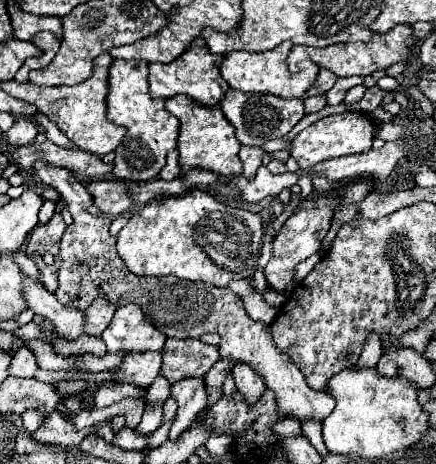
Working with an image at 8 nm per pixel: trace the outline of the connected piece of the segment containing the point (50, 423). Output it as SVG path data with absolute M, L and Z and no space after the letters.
M52 411L52 415L44 417L40 429L36 429L32 433L32 439L40 441L40 443L60 445L60 447L76 447L94 429L96 429L96 425L78 431L72 423L66 423L58 411Z

